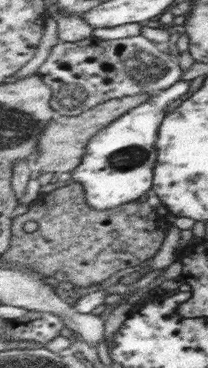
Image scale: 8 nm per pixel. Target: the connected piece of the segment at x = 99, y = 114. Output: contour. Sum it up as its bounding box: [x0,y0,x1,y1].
[33,93,152,175]

